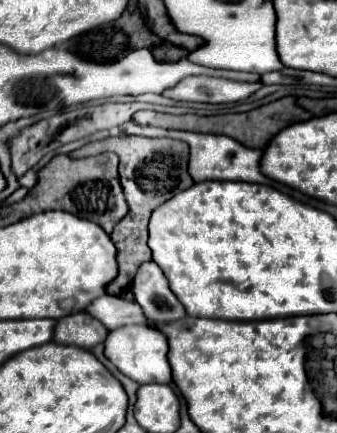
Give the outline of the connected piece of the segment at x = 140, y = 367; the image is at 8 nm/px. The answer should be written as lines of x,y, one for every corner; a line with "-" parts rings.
123,325
107,333
105,357
129,379
143,383
171,383
171,367
167,363
167,339
165,335
149,325

